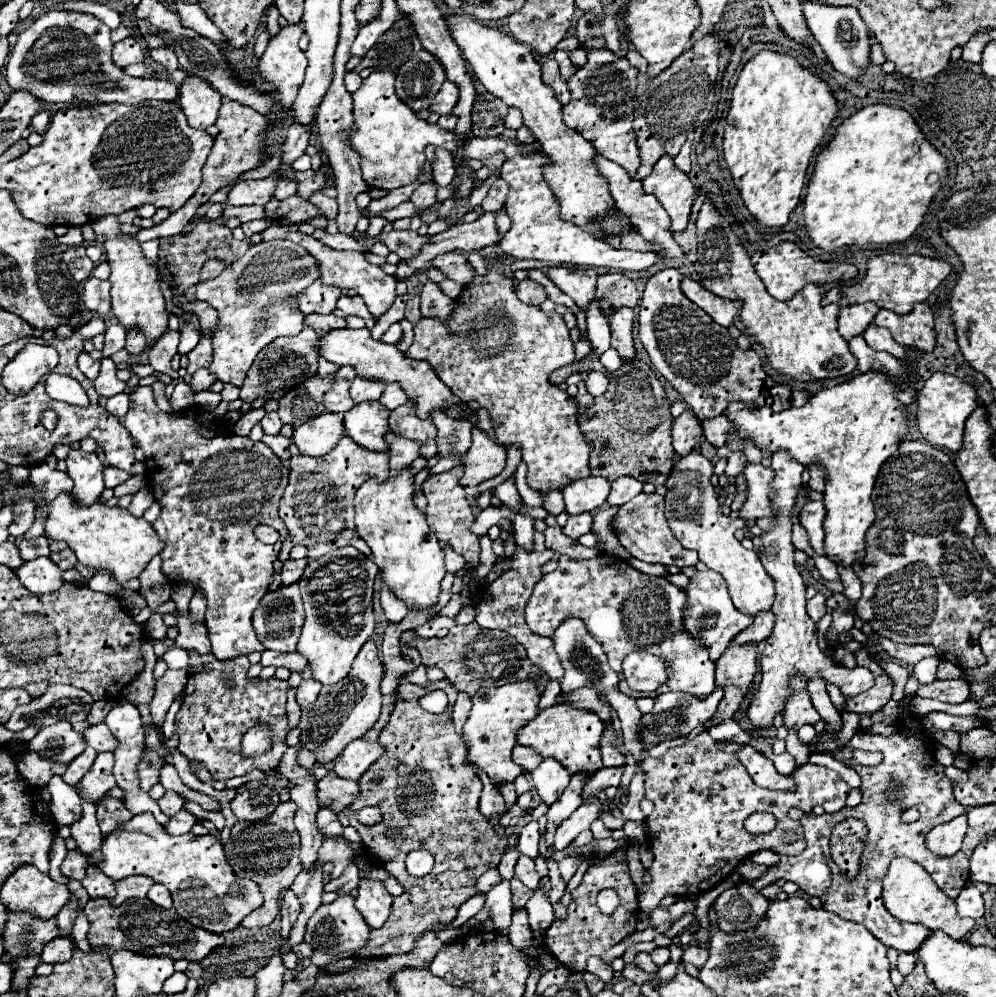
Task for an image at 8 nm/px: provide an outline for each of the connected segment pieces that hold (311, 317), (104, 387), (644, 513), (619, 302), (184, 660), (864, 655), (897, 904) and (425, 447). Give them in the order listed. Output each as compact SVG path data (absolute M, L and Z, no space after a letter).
M308 314L304 320L306 320L306 326L314 328L318 334L334 328L346 328L346 320L338 318L336 314Z
M104 358L102 360L102 366L100 366L100 374L98 378L94 380L94 388L100 396L112 396L112 394L118 394L118 392L124 392L126 390L126 382L122 382L118 376L116 376L118 368L116 364L112 362L112 358Z
M640 492L638 496L634 496L626 504L622 504L612 518L612 528L616 530L620 544L638 560L658 562L664 566L678 566L678 568L698 564L698 554L694 550L682 548L680 542L674 538L672 530L668 528L668 520L666 520L666 512L664 512L664 496L660 496L656 492L652 492L652 494Z
M614 272L614 274L598 276L596 298L600 302L602 312L610 316L622 306L634 308L640 300L640 292L636 290L636 284L624 272Z
M180 646L168 648L166 654L162 656L162 660L168 664L170 670L188 670L188 666L190 666L190 656Z
M856 650L854 652L856 656L856 662L860 666L866 666L874 672L874 686L862 694L856 694L856 696L850 696L850 698L844 698L844 704L846 704L846 710L850 712L856 712L856 714L862 714L862 712L876 712L876 710L882 710L882 706L890 700L892 696L892 680L890 676L870 658L870 654L866 650Z
M894 858L890 862L888 874L884 878L884 890L882 890L882 900L886 910L896 916L898 920L904 922L916 922L922 924L930 930L942 930L948 936L952 936L954 940L962 940L972 928L974 928L974 920L966 920L962 916L958 916L956 912L956 902L952 898L948 898L930 878L930 874L916 862L908 860L908 858Z
M406 402L404 406L398 406L396 410L390 412L390 428L394 428L394 432L412 438L412 440L420 440L422 442L422 456L430 458L438 452L436 446L436 426L430 418L422 420L416 416L416 408L412 402Z

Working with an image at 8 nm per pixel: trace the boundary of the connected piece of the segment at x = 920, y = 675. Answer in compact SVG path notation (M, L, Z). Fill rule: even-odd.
M938 656L924 658L924 660L920 660L920 662L914 666L912 674L920 680L920 684L932 682L932 680L936 678L936 668L938 668L938 664L940 664L940 658L938 658Z

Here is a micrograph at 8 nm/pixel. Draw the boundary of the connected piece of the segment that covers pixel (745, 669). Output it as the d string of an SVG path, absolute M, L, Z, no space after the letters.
M756 642L728 648L716 660L716 686L724 688L724 698L718 704L712 724L732 718L734 712L740 708L740 704L754 680L756 662L758 662L758 644Z

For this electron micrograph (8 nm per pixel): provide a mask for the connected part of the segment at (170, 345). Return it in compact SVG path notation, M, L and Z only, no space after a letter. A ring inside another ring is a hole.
M166 330L150 348L148 348L148 362L154 370L160 370L160 372L166 372L166 370L172 370L170 362L172 362L172 356L176 354L178 350L178 340L180 340L180 332L176 330Z

